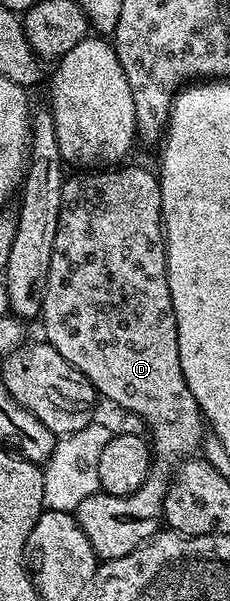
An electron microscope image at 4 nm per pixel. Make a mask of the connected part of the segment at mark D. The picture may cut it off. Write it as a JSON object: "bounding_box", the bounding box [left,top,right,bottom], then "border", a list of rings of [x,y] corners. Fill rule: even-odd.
{"bounding_box":[43,167,205,458],"border":[[[123,167],[91,170],[88,176],[68,175],[63,181],[57,238],[43,295],[44,337],[65,362],[89,378],[100,397],[108,396],[117,407],[151,423],[150,439],[156,453],[180,452],[180,457],[187,458],[200,451],[205,421],[181,370],[177,322],[167,277],[159,178],[152,169]]]}

